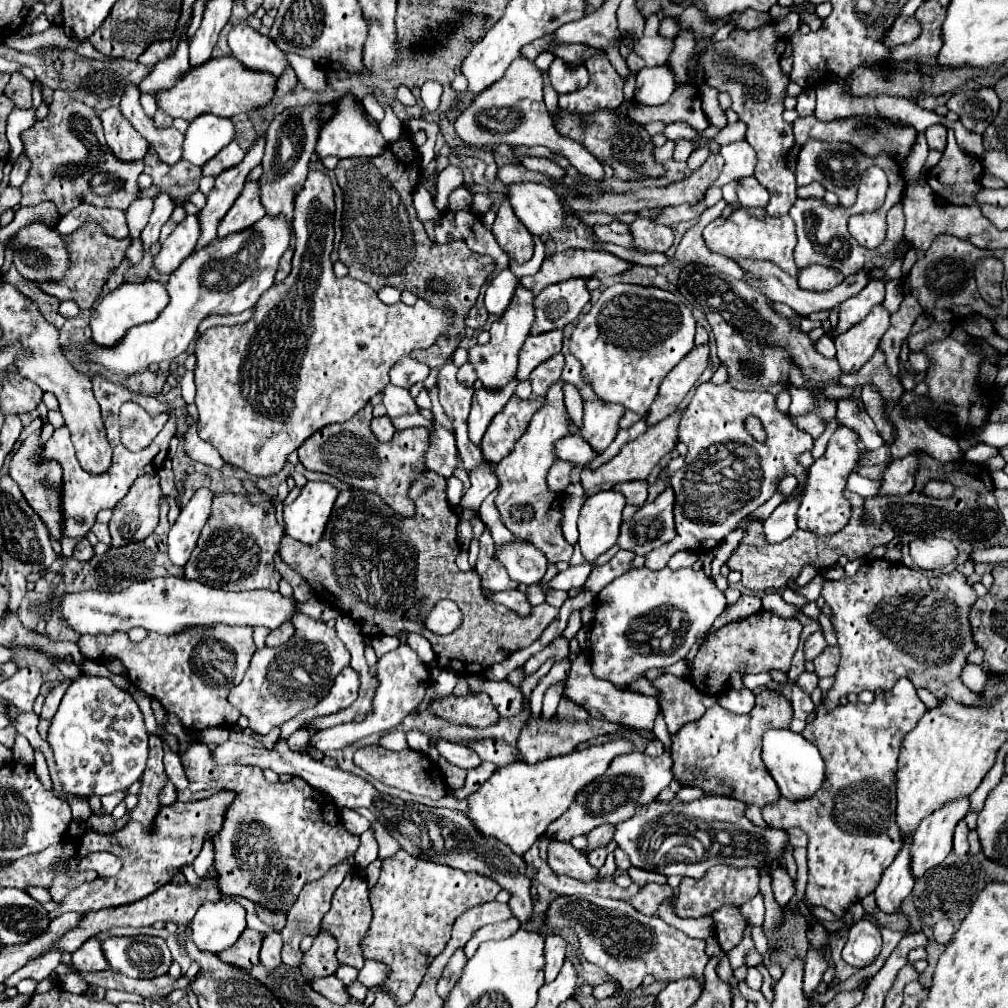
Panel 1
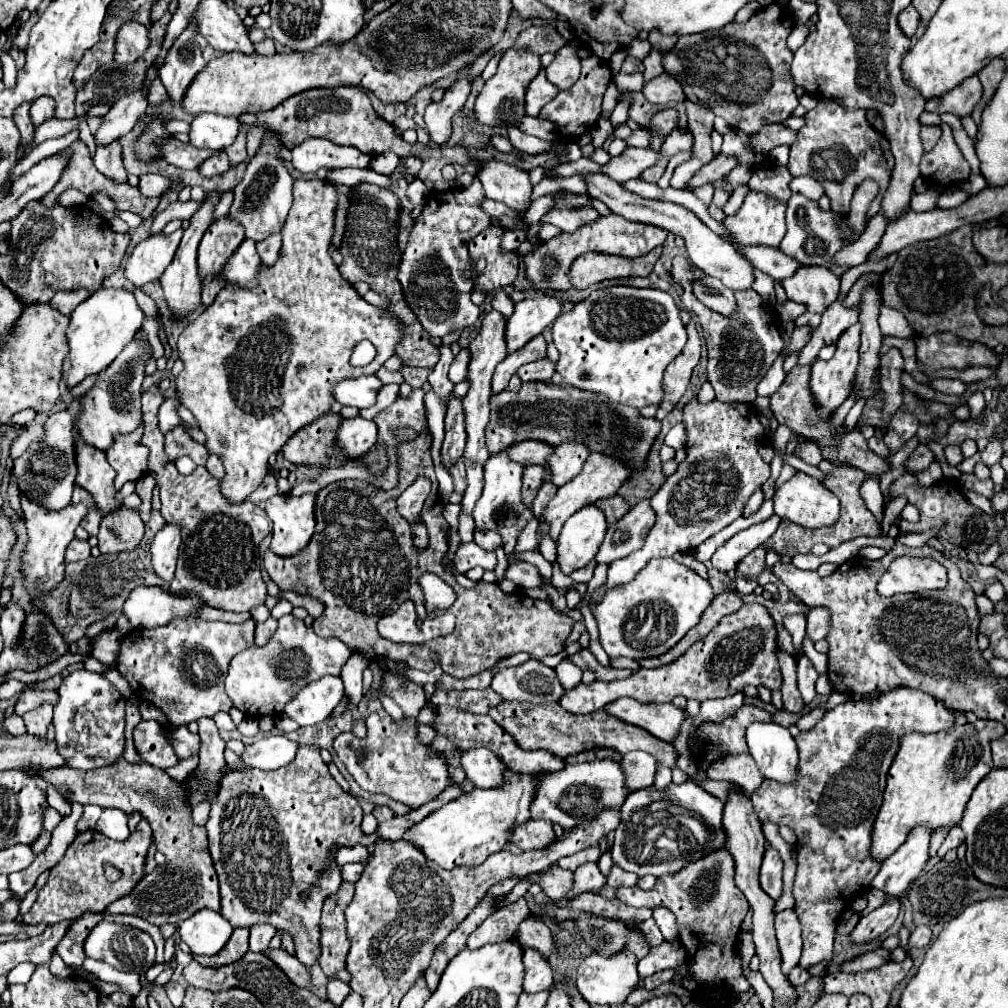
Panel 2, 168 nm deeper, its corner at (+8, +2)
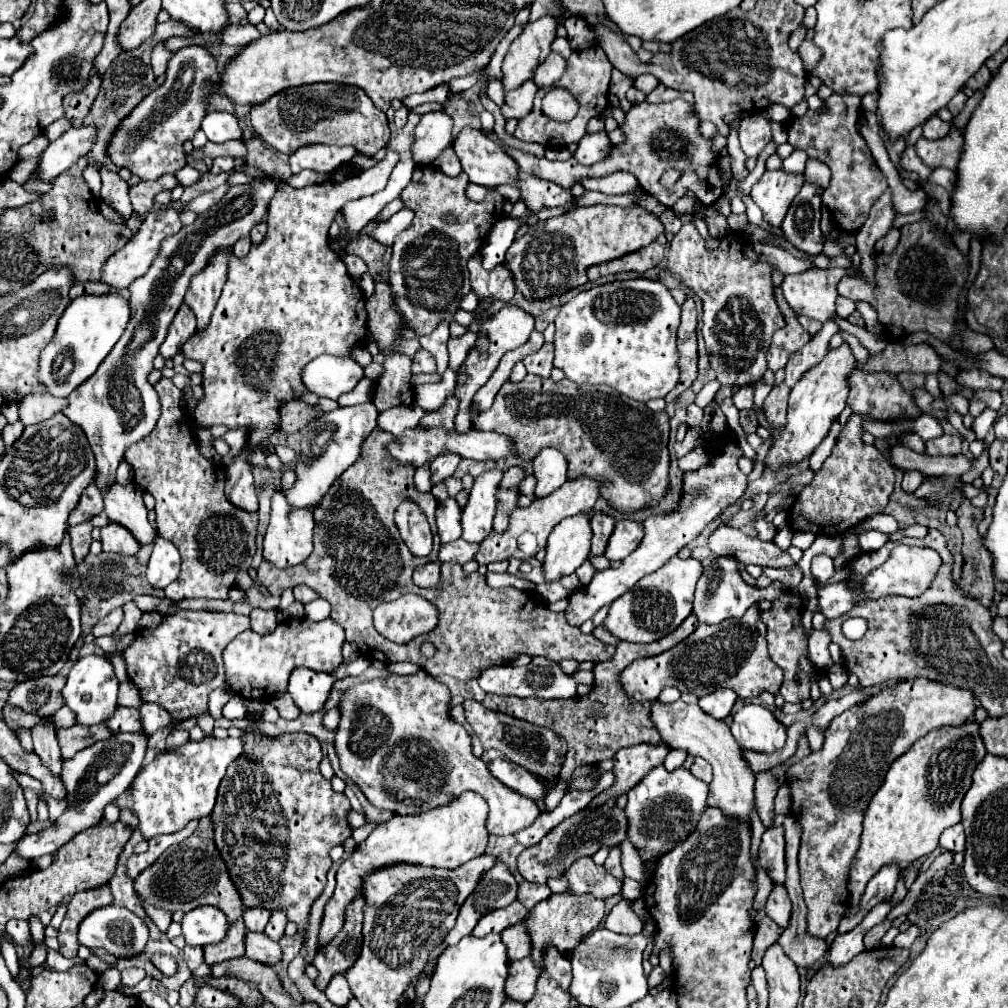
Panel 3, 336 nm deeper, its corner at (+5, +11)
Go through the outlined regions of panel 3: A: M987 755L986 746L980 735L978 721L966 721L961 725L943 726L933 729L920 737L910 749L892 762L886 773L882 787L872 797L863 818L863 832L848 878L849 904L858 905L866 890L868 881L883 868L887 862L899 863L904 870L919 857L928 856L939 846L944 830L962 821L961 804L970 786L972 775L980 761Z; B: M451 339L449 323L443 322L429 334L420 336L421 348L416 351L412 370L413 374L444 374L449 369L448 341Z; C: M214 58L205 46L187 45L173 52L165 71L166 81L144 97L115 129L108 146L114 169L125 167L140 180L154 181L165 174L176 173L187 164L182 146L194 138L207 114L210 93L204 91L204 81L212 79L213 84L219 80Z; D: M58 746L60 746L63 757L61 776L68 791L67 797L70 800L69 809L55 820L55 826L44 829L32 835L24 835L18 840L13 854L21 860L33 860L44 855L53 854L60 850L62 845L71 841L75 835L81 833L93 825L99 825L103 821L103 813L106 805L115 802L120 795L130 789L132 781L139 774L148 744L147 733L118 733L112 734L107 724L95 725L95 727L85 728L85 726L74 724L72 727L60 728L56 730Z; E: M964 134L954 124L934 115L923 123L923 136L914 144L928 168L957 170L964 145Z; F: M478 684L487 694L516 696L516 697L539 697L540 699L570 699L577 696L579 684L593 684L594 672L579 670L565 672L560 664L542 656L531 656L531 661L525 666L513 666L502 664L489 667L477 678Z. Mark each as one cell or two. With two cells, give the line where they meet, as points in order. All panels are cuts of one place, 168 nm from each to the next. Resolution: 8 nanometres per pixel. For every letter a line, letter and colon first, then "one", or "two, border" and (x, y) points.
A: one
B: two, border (421, 348), (433, 357), (436, 365), (435, 371)
C: one
D: two, border (113, 734), (107, 739), (97, 740), (82, 748), (70, 758), (63, 760)
E: two, border (951, 124), (944, 136), (934, 139), (922, 136)
F: one

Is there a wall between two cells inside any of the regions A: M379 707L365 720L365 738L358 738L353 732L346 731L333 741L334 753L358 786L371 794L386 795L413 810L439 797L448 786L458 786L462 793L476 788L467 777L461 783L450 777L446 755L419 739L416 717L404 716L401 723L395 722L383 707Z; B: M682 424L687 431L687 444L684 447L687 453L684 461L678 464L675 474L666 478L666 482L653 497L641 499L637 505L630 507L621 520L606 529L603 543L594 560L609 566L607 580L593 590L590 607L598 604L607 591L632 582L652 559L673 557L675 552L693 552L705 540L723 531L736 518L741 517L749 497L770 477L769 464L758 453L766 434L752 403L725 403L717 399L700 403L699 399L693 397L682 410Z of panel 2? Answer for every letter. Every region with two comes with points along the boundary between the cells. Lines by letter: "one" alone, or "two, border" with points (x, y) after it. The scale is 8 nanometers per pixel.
A: one
B: two, border (650, 499), (649, 505), (655, 520), (644, 542), (639, 549), (607, 564)

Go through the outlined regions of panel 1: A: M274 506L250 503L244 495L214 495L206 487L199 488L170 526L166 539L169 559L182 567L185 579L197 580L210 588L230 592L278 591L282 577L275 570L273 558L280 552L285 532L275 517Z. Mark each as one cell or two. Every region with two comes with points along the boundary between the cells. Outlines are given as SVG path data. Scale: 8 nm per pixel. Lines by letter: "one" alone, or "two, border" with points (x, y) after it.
A: two, border (214, 495), (210, 512), (201, 529), (196, 545), (187, 561), (181, 566)

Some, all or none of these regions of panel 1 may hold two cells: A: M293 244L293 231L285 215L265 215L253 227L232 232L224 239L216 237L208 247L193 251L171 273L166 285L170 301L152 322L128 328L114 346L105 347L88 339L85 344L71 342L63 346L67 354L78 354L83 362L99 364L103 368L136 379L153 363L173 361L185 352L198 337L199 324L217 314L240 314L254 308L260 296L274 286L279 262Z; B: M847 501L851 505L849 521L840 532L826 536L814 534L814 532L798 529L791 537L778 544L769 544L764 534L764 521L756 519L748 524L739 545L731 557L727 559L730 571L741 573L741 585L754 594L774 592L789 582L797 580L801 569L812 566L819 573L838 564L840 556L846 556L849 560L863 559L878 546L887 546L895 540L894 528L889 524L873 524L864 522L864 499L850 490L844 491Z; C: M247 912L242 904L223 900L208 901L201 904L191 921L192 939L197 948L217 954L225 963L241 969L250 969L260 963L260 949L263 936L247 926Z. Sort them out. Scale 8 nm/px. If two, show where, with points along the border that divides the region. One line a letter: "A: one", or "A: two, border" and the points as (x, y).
A: one
B: one
C: two, border (247, 926), (236, 941), (218, 955)

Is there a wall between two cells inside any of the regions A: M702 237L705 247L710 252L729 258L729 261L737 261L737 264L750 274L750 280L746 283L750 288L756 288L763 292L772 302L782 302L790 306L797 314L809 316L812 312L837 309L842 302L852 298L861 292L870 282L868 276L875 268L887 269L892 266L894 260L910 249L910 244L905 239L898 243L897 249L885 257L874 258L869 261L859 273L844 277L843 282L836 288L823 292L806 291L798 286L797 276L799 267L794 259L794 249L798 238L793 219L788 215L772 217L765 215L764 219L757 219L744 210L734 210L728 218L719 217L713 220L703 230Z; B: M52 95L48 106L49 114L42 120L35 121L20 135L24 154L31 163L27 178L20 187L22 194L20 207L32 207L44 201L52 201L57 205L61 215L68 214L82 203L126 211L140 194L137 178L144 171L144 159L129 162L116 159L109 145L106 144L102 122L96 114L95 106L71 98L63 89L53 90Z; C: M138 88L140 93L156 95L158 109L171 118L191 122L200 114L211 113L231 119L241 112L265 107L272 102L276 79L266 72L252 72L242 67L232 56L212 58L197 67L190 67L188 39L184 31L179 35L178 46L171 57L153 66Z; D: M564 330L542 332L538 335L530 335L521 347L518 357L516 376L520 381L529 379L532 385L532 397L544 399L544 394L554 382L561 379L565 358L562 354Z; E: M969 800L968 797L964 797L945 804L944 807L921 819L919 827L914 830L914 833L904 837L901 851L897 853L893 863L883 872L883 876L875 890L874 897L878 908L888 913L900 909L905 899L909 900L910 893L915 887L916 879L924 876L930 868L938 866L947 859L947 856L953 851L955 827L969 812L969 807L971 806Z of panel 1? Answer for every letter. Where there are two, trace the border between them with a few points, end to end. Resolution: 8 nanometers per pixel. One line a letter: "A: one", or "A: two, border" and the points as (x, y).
A: two, border (737, 261), (740, 259), (766, 260), (774, 263), (796, 279)
B: one
C: two, border (190, 67), (181, 73), (170, 86), (159, 90), (155, 94)
D: two, border (561, 352), (559, 351), (541, 361), (530, 372), (529, 378)
E: two, border (914, 833), (909, 848), (909, 869), (916, 878)

